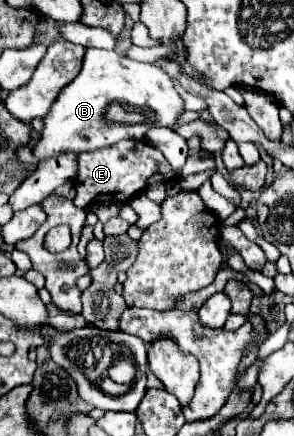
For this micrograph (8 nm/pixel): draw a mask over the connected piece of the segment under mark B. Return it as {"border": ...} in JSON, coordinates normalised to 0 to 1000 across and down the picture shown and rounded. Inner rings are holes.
{"border":[[[296,110],[269,174],[207,206],[201,225],[173,243],[173,257],[153,266],[153,298],[112,349],[126,367],[153,367],[167,358],[201,358],[221,344],[303,349],[350,335],[378,335],[384,326],[425,317],[480,321],[500,294],[520,289],[588,294],[588,284],[609,275],[622,257],[629,257],[622,225],[595,206],[588,183],[534,147],[459,142],[384,115]],[[378,239],[466,252],[486,266],[486,280],[452,284],[446,271],[439,275],[357,271]]]}

